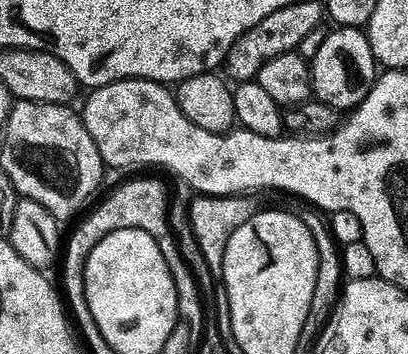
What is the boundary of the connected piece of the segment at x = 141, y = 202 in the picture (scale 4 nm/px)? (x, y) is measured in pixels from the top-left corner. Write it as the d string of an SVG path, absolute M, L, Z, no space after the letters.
M134 178L122 183L116 187L76 228L71 234L69 240L67 237L64 252L70 256L70 260L62 260L60 268L62 269L62 288L65 297L72 294L72 288L84 288L84 266L85 258L88 257L90 250L101 241L108 233L112 233L118 229L140 229L146 231L158 244L158 248L162 251L162 256L165 258L167 265L170 266L172 277L175 282L175 290L179 288L192 288L192 292L198 289L198 283L193 273L189 271L188 266L181 256L181 252L176 244L174 235L168 223L169 210L168 192L166 194L163 184L154 178Z

